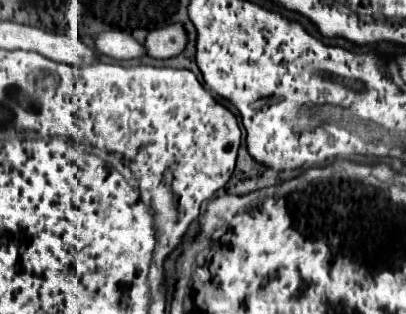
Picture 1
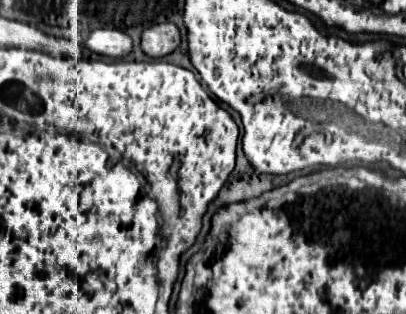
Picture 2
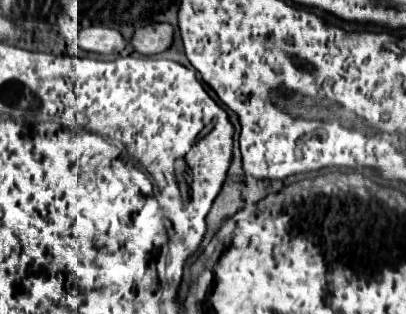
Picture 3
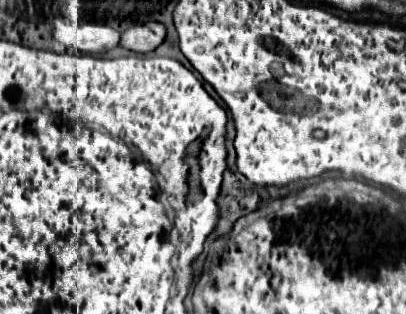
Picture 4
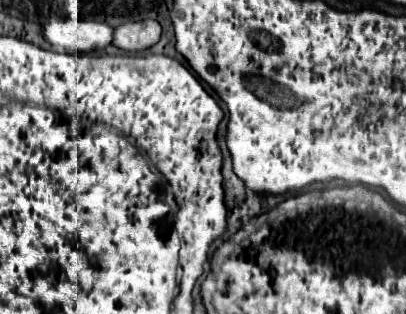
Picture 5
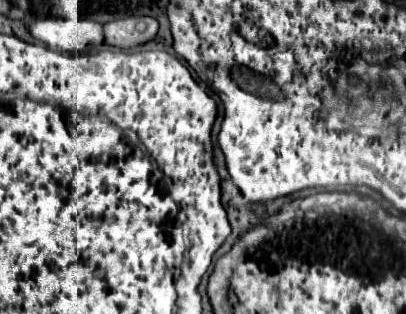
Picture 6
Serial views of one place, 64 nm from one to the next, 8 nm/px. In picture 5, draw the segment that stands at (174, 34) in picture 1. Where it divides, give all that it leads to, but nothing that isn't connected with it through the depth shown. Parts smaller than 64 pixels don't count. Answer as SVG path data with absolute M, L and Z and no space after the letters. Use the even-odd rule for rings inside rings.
M156 20L124 22L114 28L112 44L122 50L146 50L160 38L160 24Z

